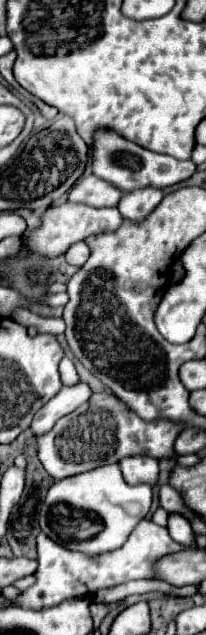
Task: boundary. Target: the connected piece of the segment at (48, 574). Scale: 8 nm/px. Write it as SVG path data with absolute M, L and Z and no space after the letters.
M140 521L136 529L130 533L128 541L114 551L88 555L80 551L70 551L58 543L54 543L48 535L40 533L36 537L36 543L44 543L42 551L38 549L36 571L36 585L26 589L16 601L20 607L26 609L48 609L52 605L58 605L70 597L82 597L82 599L94 599L94 595L100 589L116 587L120 583L132 581L132 579L154 579L156 577L156 563L176 551L186 549L184 545L176 543L166 527L158 527L152 521Z

